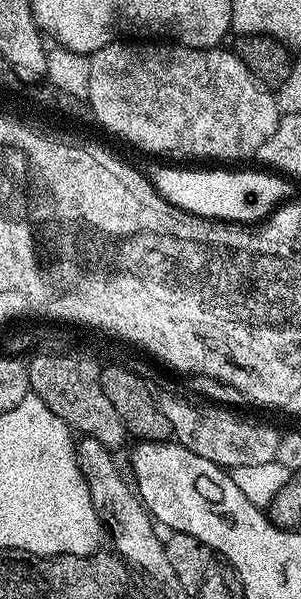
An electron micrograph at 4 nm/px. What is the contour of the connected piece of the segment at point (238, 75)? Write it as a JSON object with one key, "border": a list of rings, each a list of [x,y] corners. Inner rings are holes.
{"border":[[[118,41],[116,43],[108,43],[107,45],[103,45],[97,51],[94,51],[92,55],[88,56],[90,61],[90,91],[89,96],[87,98],[87,107],[91,112],[91,115],[94,115],[95,118],[98,119],[99,122],[102,123],[103,126],[106,127],[107,130],[110,131],[113,135],[118,135],[121,139],[126,139],[127,142],[130,143],[133,147],[138,147],[141,151],[150,151],[151,156],[153,157],[164,157],[169,161],[193,161],[189,159],[218,159],[216,161],[221,165],[237,165],[240,159],[249,159],[252,160],[254,156],[256,156],[257,150],[269,137],[271,137],[272,133],[274,133],[276,129],[277,122],[280,121],[282,117],[282,112],[280,110],[277,111],[277,99],[272,90],[266,89],[258,83],[257,78],[251,74],[251,72],[247,69],[247,65],[243,65],[243,61],[240,57],[237,56],[236,50],[229,49],[229,51],[225,51],[226,49],[222,49],[221,47],[209,47],[206,51],[203,49],[191,49],[190,47],[181,46],[180,42],[177,41]]]}

